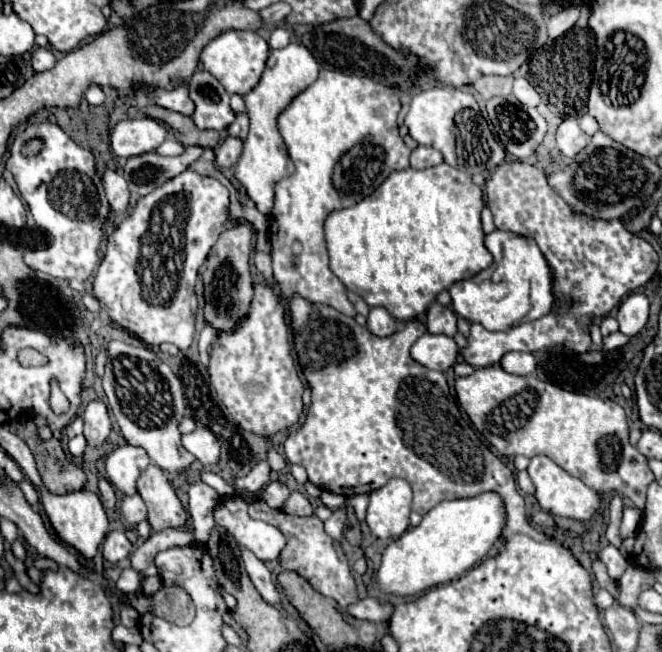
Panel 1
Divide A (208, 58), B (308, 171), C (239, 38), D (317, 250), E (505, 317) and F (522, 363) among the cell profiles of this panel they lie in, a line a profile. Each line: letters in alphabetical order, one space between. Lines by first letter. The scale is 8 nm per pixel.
A C
B D
E
F

